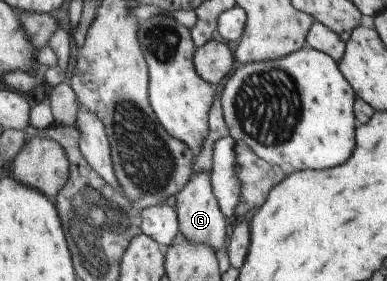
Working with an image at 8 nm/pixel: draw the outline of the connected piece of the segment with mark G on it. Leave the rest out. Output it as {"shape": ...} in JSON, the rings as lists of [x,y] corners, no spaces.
{"shape":[[[203,171],[203,173],[191,176],[190,183],[176,195],[174,208],[179,216],[180,234],[183,237],[187,237],[193,243],[210,245],[215,253],[222,249],[225,239],[227,239],[227,219],[225,219],[226,214],[219,207],[218,197],[215,197],[212,173]]]}

